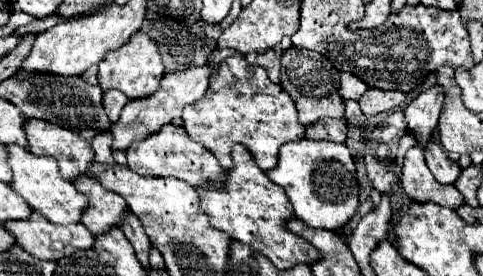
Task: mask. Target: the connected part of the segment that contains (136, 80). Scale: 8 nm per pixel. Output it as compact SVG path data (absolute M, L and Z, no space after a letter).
M135 32L125 46L107 52L105 58L99 62L99 86L103 90L117 88L127 98L141 98L141 96L153 94L159 88L159 80L161 80L163 72L165 72L165 68L163 68L161 52L159 52L159 46L155 44L155 40L151 40L143 32Z

